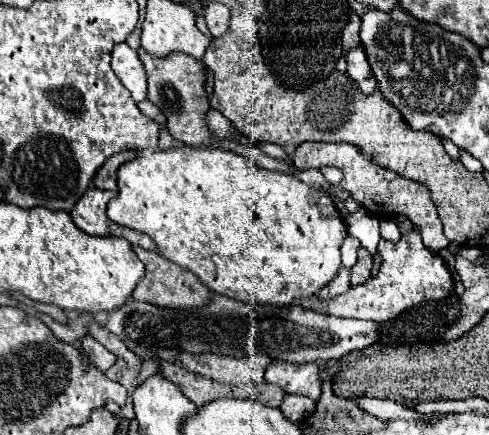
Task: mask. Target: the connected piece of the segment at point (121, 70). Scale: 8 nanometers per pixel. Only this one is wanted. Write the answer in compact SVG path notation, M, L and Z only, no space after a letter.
M120 42L112 50L112 70L120 78L120 82L128 88L136 102L146 100L148 86L146 86L146 70L138 58L138 54L126 44Z

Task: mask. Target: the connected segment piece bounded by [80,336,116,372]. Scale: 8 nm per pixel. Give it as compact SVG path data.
M84 336L84 338L80 340L80 346L82 346L82 350L86 352L88 360L90 360L94 366L98 366L102 372L106 372L106 370L116 362L116 356L114 356L112 352L108 352L100 342L94 342L94 338L90 338L90 336Z

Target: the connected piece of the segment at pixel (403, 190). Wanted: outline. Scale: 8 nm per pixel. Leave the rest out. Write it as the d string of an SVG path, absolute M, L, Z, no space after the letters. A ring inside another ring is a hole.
M304 142L302 146L298 146L298 150L294 150L292 166L296 166L298 170L310 170L310 168L322 168L322 166L334 166L334 168L342 170L342 174L344 174L342 188L348 190L350 196L354 200L358 200L374 216L404 214L406 218L410 218L414 224L420 226L422 240L426 242L426 246L430 250L438 252L440 248L448 246L448 240L442 234L442 222L438 218L438 210L436 210L436 206L430 198L430 190L426 186L422 186L420 182L414 182L410 178L404 178L404 176L400 176L392 170L386 170L386 168L378 166L376 162L366 158L366 154L362 154L358 150L358 146L346 144L346 142L340 142L340 144L334 144L334 142Z

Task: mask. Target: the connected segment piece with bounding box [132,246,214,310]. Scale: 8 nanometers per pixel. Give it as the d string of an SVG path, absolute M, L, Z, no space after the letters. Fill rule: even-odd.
M134 246L134 252L136 256L144 262L146 266L146 274L144 278L138 282L138 286L134 288L132 292L132 298L134 300L140 300L140 302L150 302L154 306L162 306L162 308L172 308L172 310L198 310L202 306L206 306L214 292L210 288L206 288L192 272L176 266L174 262L162 258L160 254L154 254L154 252L148 252L140 246Z

